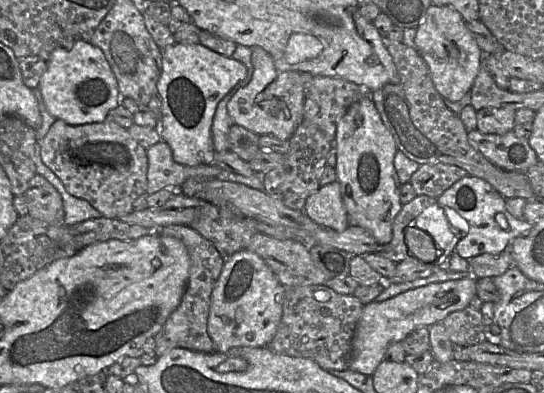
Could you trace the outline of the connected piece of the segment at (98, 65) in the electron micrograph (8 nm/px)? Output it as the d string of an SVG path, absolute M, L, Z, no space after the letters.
M77 41L70 48L59 46L54 49L47 62L38 87L47 111L56 119L69 125L83 125L103 122L109 112L120 104L117 79L103 51L87 41Z

